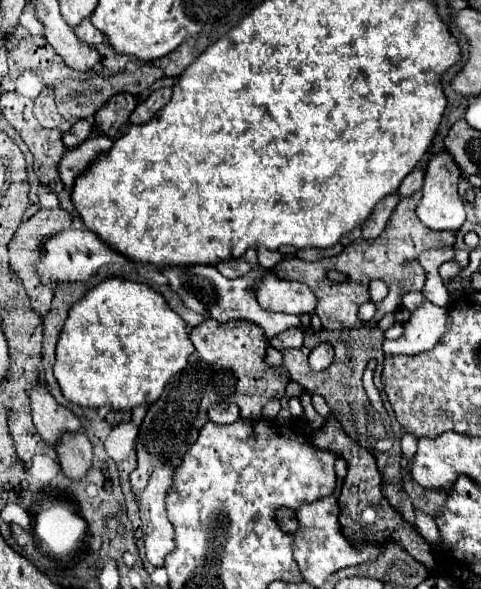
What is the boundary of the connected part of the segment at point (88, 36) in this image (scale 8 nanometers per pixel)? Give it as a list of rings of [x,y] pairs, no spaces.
[[[84,19],[74,31],[76,31],[76,35],[78,35],[84,43],[88,43],[88,45],[100,45],[100,43],[106,41],[106,35],[104,35],[102,31],[98,31],[98,29],[92,25],[90,19]]]

